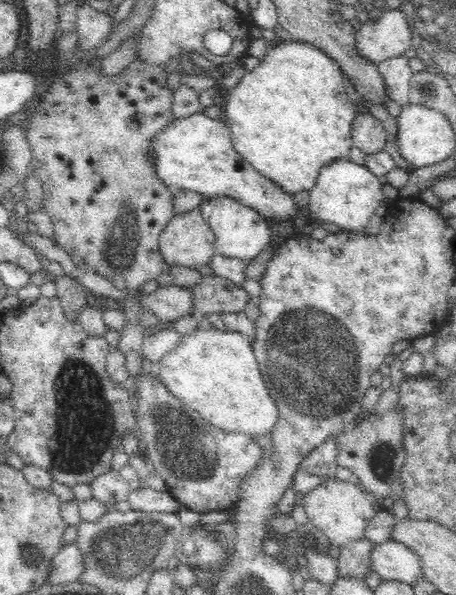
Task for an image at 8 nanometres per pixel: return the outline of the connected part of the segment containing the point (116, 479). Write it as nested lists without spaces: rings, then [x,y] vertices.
[[[114,469],[108,470],[89,484],[92,497],[104,505],[106,503],[116,504],[120,501],[127,501],[131,491],[126,480]]]

